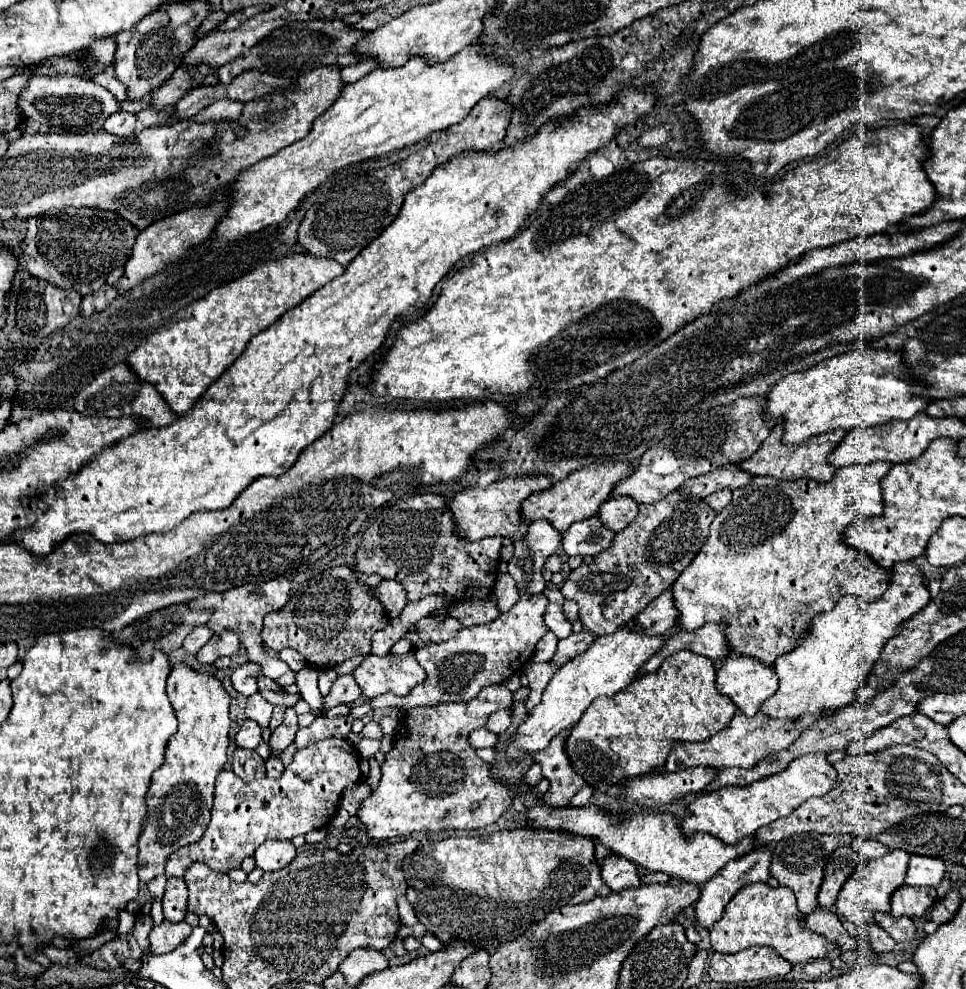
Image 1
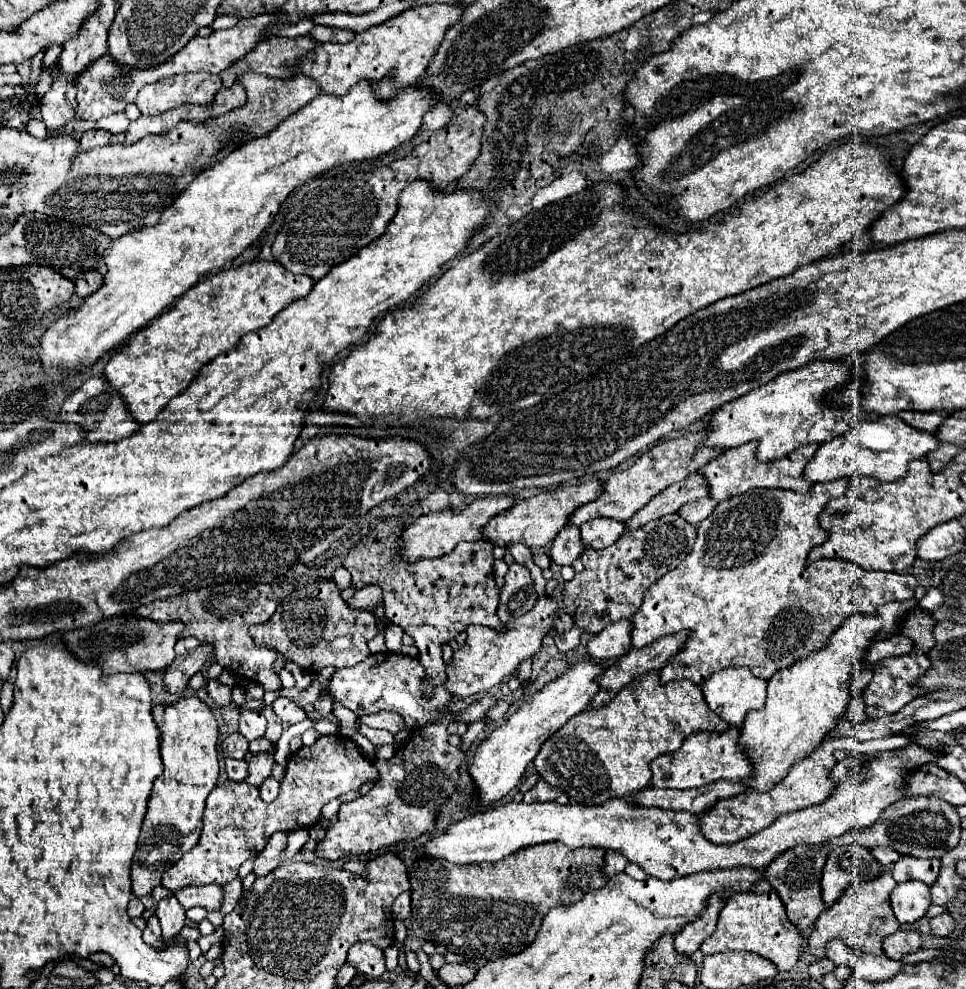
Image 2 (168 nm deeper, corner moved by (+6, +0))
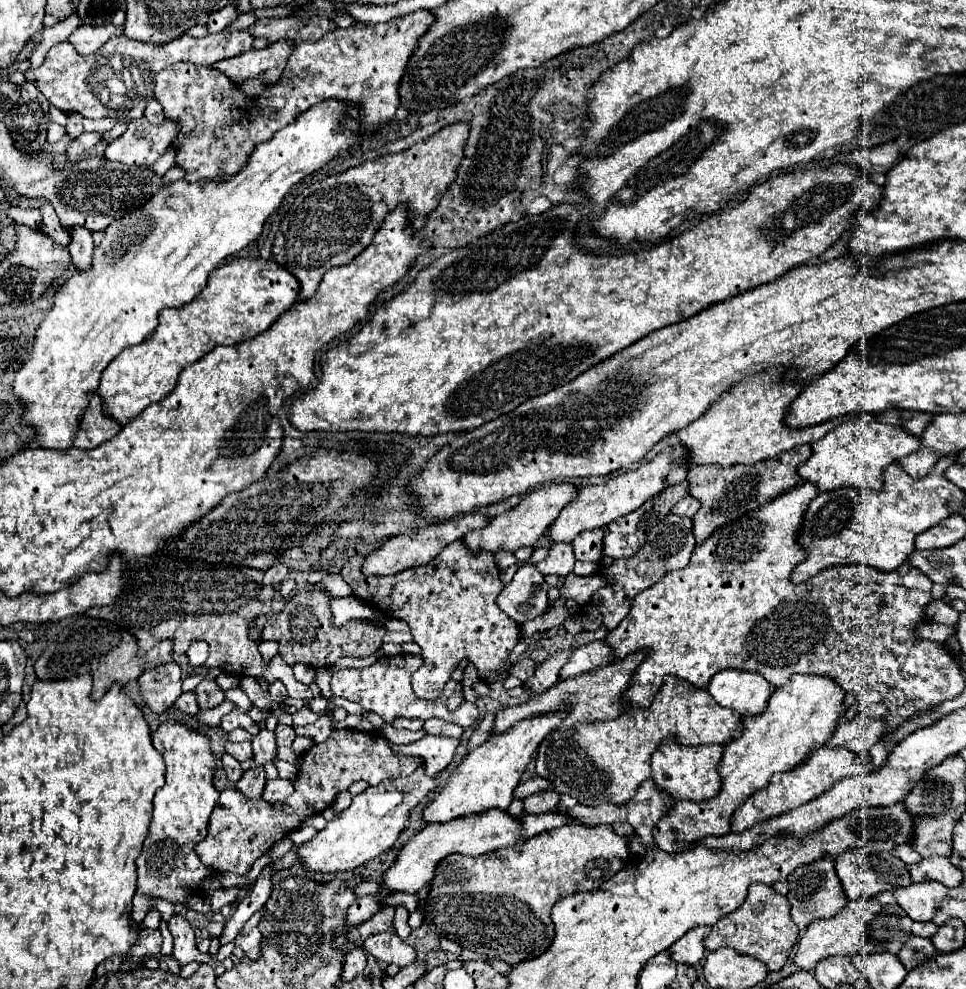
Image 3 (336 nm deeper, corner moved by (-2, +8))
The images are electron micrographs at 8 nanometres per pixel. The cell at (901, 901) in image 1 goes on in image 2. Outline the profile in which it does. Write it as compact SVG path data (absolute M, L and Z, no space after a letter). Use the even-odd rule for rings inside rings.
M905 881L895 887L891 893L891 907L899 923L915 923L931 905L929 887L921 881Z

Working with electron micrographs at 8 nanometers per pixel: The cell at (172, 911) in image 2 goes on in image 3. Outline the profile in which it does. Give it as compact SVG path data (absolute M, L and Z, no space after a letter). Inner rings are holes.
M175 913L169 921L167 927L175 939L175 949L173 949L173 957L179 961L179 965L185 965L189 961L207 961L209 957L201 955L195 947L195 935L191 925L187 923L187 919L179 913Z

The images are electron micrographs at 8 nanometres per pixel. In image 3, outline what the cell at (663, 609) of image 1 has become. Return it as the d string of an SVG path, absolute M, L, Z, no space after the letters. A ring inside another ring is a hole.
M599 639L599 641L593 641L593 643L587 643L579 649L573 651L571 659L565 663L565 667L561 669L559 677L561 679L569 679L569 677L577 677L585 671L591 671L591 669L597 669L597 667L603 667L607 663L611 663L615 659L615 653L613 649L609 647L609 643L605 639Z

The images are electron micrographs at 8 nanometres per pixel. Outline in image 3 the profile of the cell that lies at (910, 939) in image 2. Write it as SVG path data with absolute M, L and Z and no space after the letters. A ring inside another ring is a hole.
M913 935L907 945L903 945L903 949L899 951L899 959L901 963L907 967L907 969L913 969L915 965L919 965L921 961L925 961L927 957L935 955L935 945L931 939L925 939L925 937L919 937L919 935Z

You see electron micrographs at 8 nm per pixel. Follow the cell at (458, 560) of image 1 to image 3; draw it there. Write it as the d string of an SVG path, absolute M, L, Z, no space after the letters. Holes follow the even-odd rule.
M455 541L447 545L431 565L405 569L391 577L365 575L361 571L363 561L365 557L359 553L349 557L341 567L341 575L353 587L355 597L367 601L387 617L403 619L411 627L415 643L423 649L423 667L413 675L413 691L417 697L439 699L445 683L465 657L469 657L479 669L479 677L487 683L495 681L501 671L511 667L505 659L519 643L521 627L495 603L497 595L503 591L503 583L493 553L485 549L471 551L463 541Z

